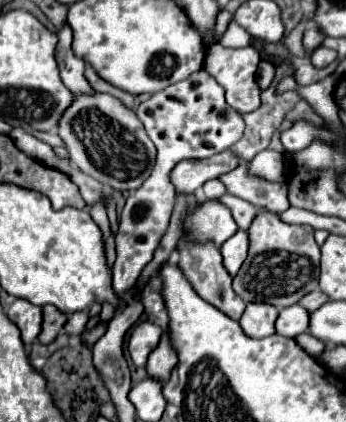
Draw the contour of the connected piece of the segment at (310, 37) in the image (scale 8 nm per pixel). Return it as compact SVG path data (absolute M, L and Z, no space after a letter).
M309 27L309 29L305 31L305 35L303 35L303 47L305 47L307 51L317 49L317 47L321 45L321 41L323 41L323 35L321 35L321 31L319 31L317 27Z

